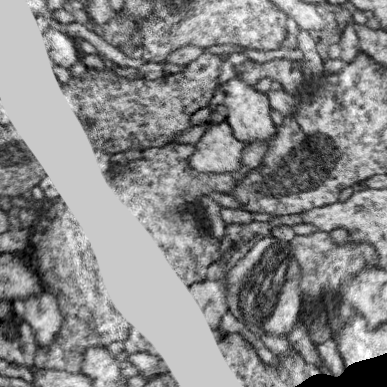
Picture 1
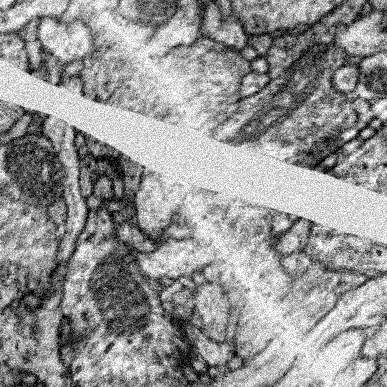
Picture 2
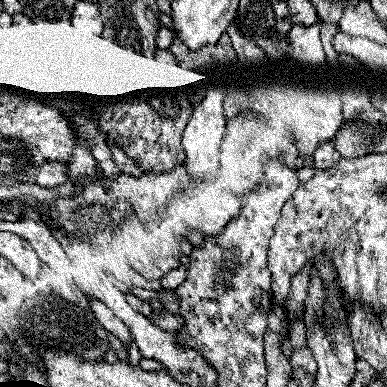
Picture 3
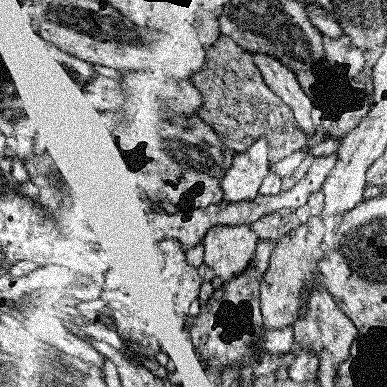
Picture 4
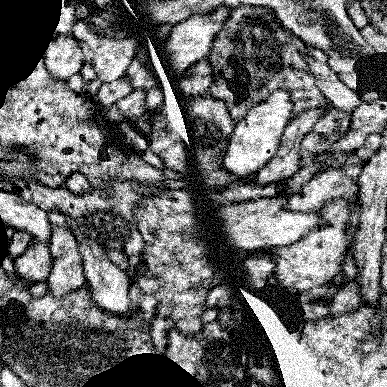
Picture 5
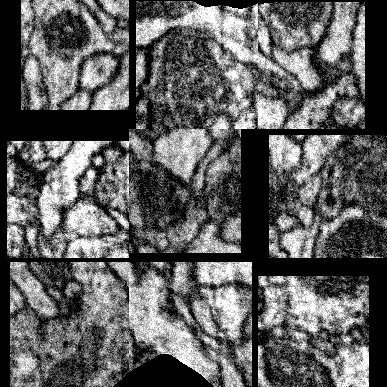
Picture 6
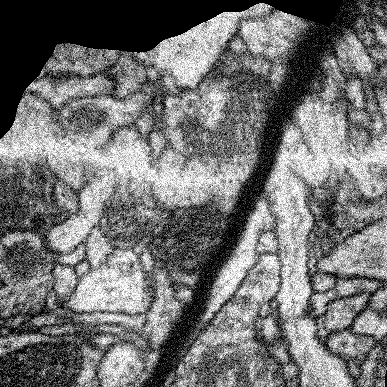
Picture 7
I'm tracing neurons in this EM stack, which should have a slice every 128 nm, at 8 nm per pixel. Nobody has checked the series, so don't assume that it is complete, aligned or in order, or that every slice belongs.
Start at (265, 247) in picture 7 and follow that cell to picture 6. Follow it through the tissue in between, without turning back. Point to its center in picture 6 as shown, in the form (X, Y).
(87, 219)

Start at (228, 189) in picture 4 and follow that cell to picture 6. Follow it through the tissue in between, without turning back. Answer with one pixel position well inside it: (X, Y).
(179, 152)

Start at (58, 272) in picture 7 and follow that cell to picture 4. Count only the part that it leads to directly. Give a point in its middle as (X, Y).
(305, 369)

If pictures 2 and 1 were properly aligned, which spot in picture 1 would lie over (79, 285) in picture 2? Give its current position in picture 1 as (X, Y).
(319, 195)

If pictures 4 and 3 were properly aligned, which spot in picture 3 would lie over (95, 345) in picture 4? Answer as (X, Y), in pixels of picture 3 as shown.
(113, 301)

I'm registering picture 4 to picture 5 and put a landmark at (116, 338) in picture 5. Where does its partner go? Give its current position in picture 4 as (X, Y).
(79, 368)

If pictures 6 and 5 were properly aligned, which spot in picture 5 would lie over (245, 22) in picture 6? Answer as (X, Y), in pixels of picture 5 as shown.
(311, 1)

